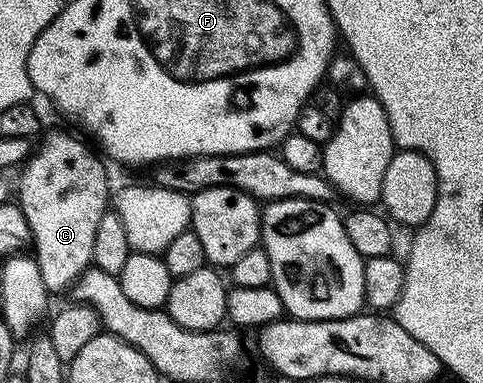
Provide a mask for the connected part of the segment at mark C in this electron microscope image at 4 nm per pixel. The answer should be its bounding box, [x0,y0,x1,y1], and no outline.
[18,134,110,292]

